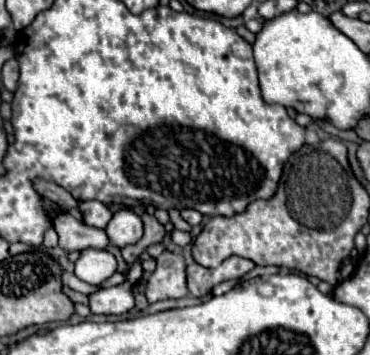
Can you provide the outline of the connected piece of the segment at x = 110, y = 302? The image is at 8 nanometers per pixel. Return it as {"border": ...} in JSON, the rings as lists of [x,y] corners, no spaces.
{"border":[[[136,263],[126,273],[126,279],[120,285],[108,287],[108,289],[100,289],[100,291],[88,295],[90,311],[92,313],[102,313],[102,315],[122,315],[122,313],[128,313],[134,307],[132,287],[140,279],[140,275],[142,275],[142,267],[140,267],[140,263]]]}

